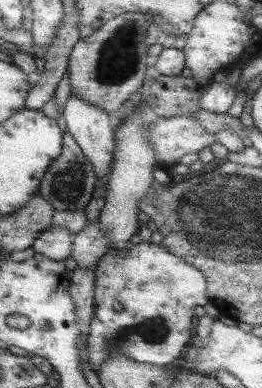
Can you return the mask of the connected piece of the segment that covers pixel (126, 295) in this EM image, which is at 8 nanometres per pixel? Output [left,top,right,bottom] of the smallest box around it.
[87,241,212,372]

